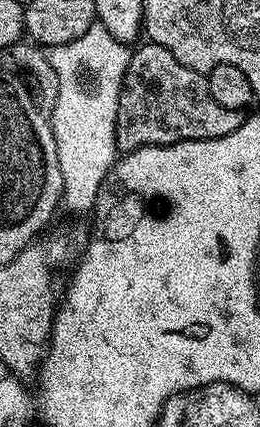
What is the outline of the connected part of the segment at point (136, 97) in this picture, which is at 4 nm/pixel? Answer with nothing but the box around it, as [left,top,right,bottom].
[114,42,243,153]

